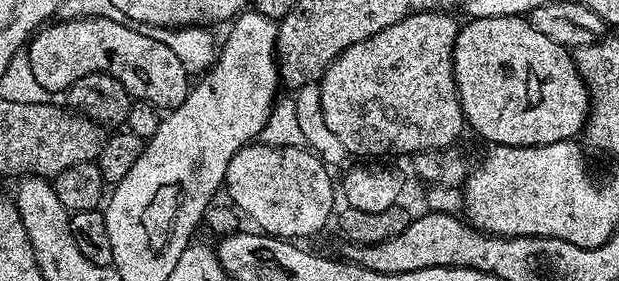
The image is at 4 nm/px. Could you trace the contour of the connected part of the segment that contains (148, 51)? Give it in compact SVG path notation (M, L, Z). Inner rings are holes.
M81 17L56 22L52 21L40 27L26 44L30 71L34 73L34 81L38 81L42 89L46 89L49 93L56 93L56 91L64 93L70 85L74 85L74 81L90 73L106 73L122 81L122 85L132 94L133 100L141 99L147 103L153 103L158 109L171 109L186 101L190 90L190 72L182 65L182 61L178 61L177 55L170 50L170 45L166 45L155 34L137 29L127 22L119 23L113 19L99 17Z

